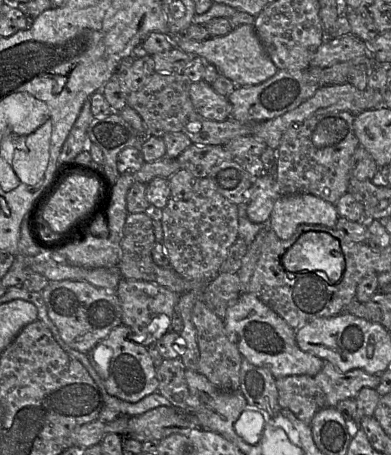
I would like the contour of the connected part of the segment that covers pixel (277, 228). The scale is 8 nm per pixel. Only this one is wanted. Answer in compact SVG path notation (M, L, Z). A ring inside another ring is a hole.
M282 195L274 204L267 226L280 239L288 240L303 224L334 228L339 217L335 204L315 195Z

